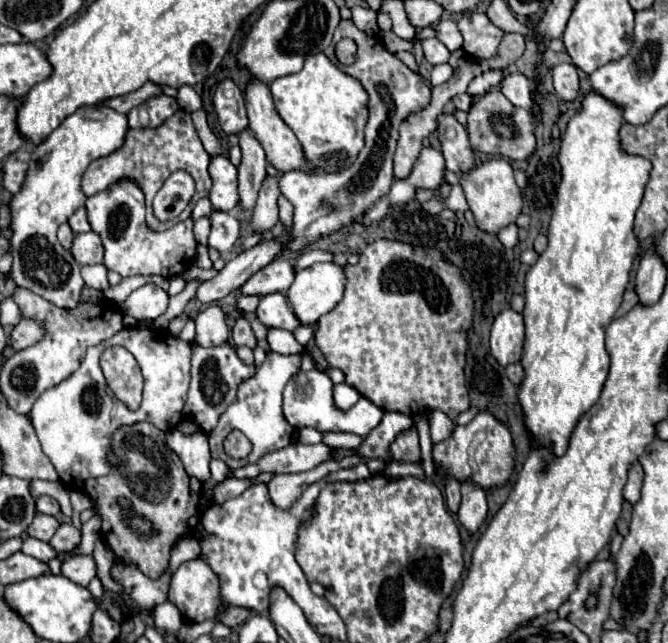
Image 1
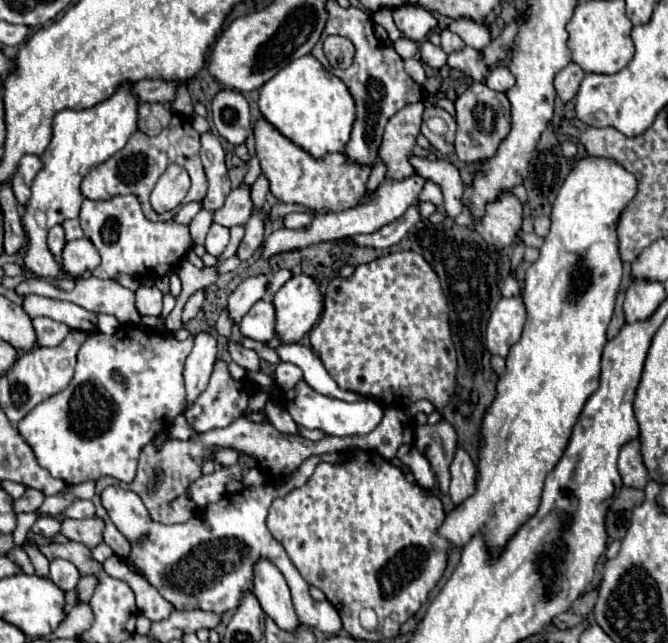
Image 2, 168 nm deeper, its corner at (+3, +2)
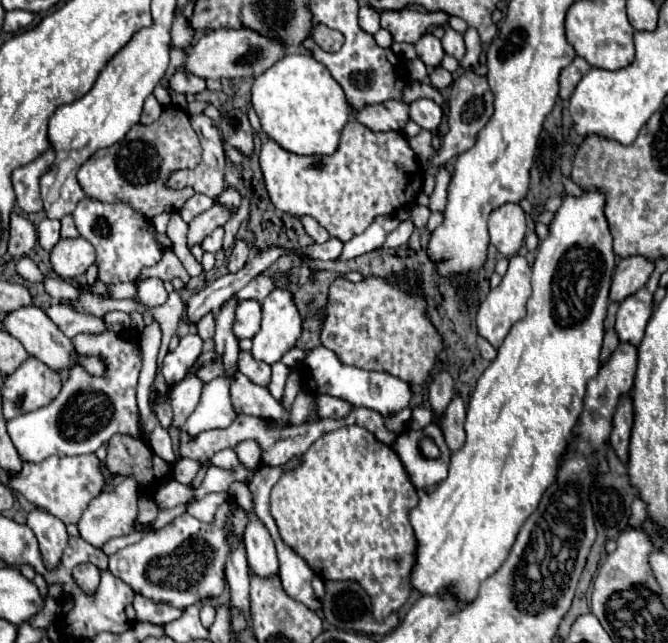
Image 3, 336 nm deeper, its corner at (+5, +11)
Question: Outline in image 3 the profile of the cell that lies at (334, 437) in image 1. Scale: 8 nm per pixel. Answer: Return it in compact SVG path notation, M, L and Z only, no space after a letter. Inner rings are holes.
M240 371L232 377L230 397L236 413L266 417L278 423L290 423L290 411L280 401L276 401L266 387L254 385Z

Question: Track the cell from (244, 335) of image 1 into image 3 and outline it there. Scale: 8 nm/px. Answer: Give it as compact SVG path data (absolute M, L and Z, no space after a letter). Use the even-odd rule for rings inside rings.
M240 351L238 371L242 371L250 381L258 385L268 385L270 381L270 365L264 361L254 361L254 357L250 357L250 351Z

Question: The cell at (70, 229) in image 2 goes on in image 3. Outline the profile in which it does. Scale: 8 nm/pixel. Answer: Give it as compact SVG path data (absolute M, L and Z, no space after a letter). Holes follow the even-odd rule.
M66 215L60 221L62 221L62 239L66 239L66 237L78 237L80 235L78 229L76 229L76 225L74 225L72 215Z

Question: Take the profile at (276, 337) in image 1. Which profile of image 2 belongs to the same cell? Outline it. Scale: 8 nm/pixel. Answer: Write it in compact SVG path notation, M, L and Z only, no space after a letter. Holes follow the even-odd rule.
M296 344L296 346L278 346L276 352L280 354L280 358L284 362L290 362L290 364L296 364L302 372L304 372L304 380L310 388L314 388L316 392L324 394L324 396L330 396L330 398L338 398L338 400L344 400L344 402L356 402L356 400L374 400L374 398L368 398L368 396L362 396L362 394L356 394L356 392L346 392L346 390L340 390L338 384L330 378L330 374L326 372L322 360L314 354L312 348L306 348L302 344Z

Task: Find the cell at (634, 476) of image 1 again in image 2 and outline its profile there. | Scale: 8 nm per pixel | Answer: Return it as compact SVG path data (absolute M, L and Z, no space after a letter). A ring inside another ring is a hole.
M636 438L622 446L620 458L618 458L618 470L626 486L644 488L648 484L648 472L640 458L640 442Z

